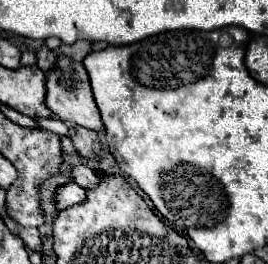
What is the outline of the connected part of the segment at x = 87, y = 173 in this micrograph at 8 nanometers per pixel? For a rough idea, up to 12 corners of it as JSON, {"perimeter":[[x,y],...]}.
{"perimeter":[[75,166],[73,180],[85,190],[99,186],[89,166]]}

